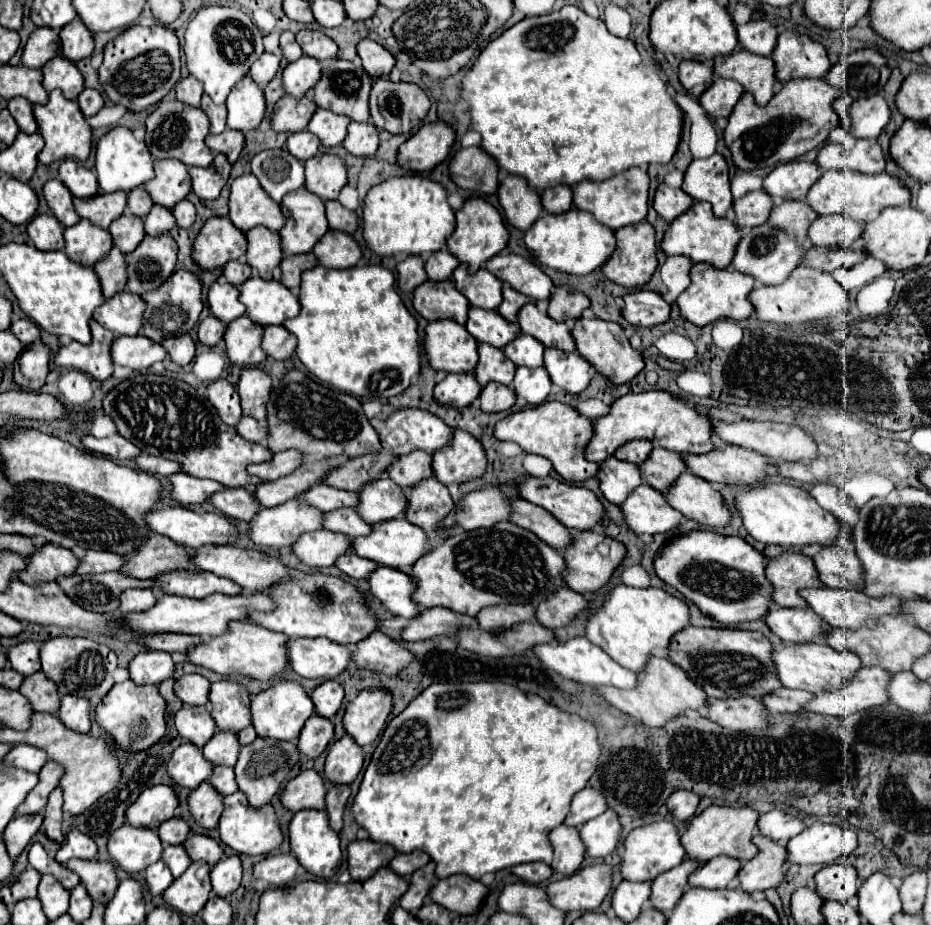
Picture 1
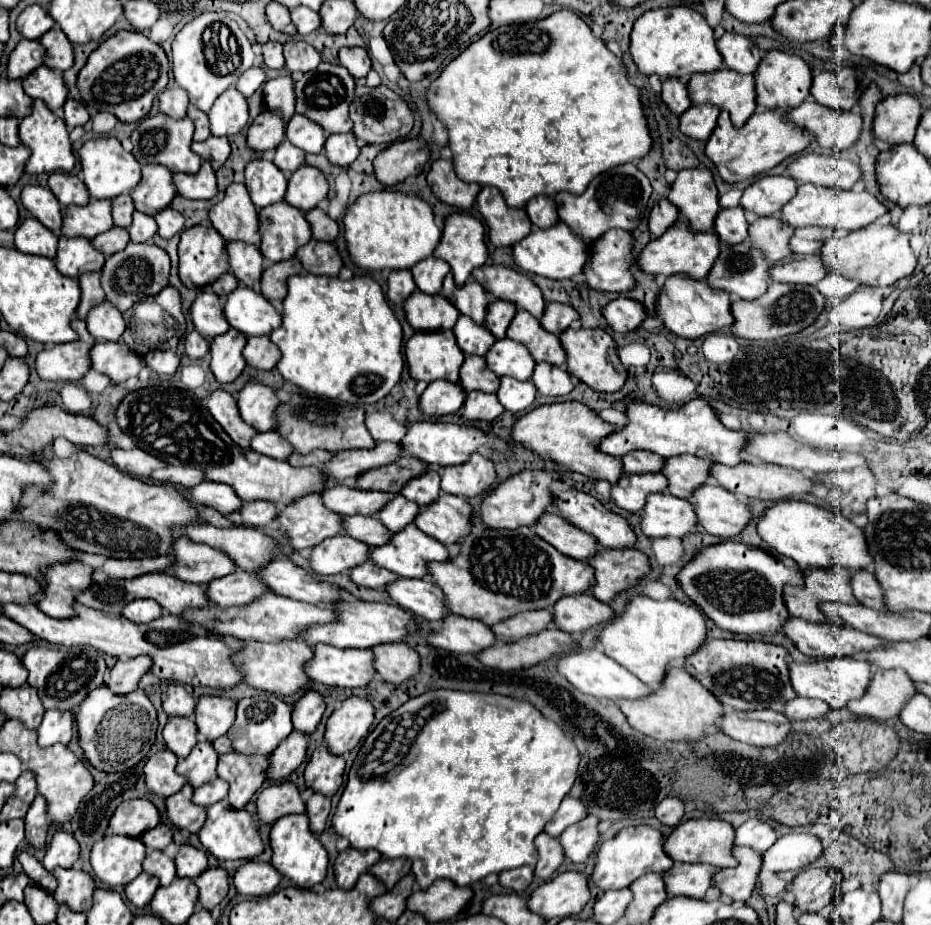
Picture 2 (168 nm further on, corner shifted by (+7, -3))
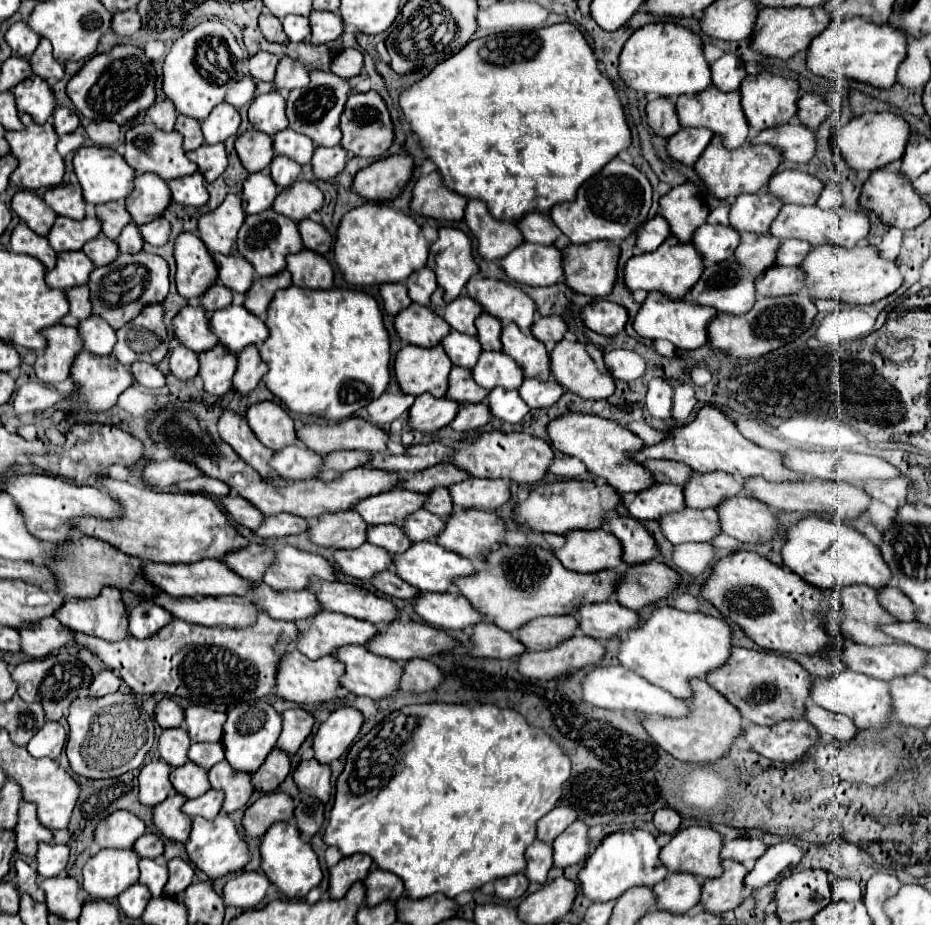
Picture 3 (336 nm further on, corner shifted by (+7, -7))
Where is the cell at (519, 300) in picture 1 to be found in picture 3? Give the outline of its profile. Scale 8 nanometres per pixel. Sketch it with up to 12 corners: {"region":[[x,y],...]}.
{"region":[[487,313],[475,321],[483,351],[501,351],[501,321]]}

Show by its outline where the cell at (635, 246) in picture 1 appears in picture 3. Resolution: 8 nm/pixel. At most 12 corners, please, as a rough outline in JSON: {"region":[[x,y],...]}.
{"region":[[619,247],[561,249],[565,285],[601,299],[617,279]]}

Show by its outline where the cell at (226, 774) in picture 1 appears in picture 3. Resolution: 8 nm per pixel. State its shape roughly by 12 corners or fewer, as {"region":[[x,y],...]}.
{"region":[[207,791],[187,799],[181,811],[189,817],[213,819],[221,811],[223,793]]}

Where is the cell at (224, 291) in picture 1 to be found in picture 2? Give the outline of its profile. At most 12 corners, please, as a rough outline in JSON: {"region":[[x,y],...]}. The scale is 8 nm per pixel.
{"region":[[203,289],[191,305],[195,329],[213,339],[229,329],[223,303]]}

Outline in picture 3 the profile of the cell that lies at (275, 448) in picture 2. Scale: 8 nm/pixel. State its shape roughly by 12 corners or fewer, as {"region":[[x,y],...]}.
{"region":[[305,445],[277,451],[271,467],[283,479],[313,479],[323,457]]}

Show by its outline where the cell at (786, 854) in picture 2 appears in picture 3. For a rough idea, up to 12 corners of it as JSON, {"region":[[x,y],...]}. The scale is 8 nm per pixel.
{"region":[[789,841],[771,845],[743,883],[759,887],[793,871],[803,851]]}

